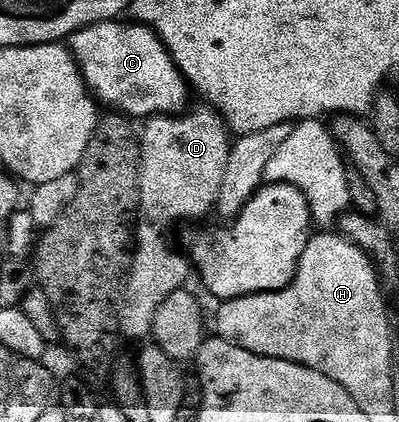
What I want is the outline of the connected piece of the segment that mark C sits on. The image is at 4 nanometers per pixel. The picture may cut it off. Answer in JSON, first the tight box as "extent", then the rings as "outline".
{"extent":[70,21,190,121],"outline":[[[135,21],[124,22],[95,23],[83,27],[81,31],[76,31],[70,36],[70,50],[80,67],[81,75],[84,76],[85,85],[103,106],[105,103],[106,106],[112,107],[108,109],[132,121],[137,121],[136,119],[147,121],[154,115],[175,115],[183,112],[189,106],[190,84],[176,66],[168,46],[160,40],[160,36],[151,27]]]}

